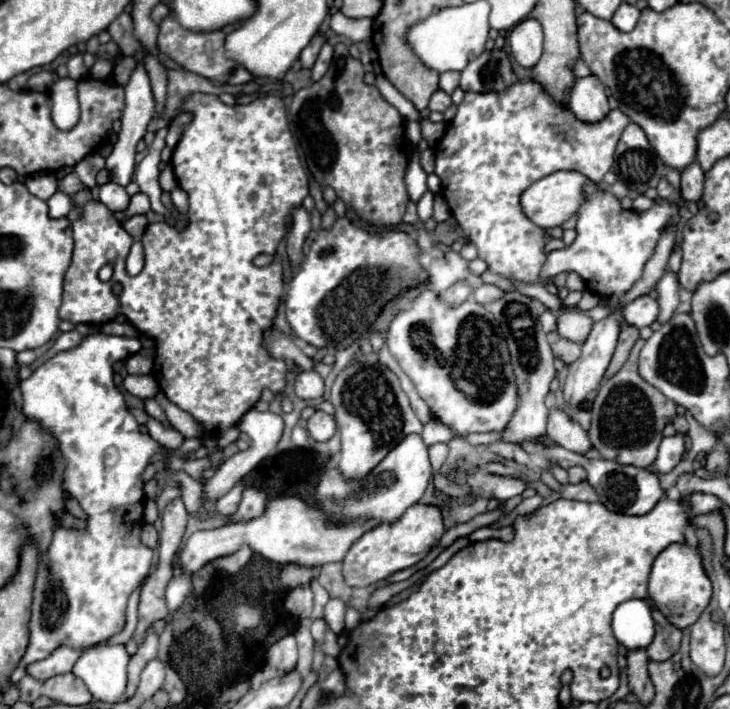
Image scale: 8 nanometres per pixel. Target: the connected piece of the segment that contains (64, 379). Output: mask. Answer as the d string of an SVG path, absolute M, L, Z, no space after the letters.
M96 332L86 336L78 348L58 352L46 364L42 364L28 380L20 382L22 410L28 418L40 422L40 426L52 432L60 440L60 450L66 460L64 488L80 502L88 514L88 530L78 532L70 528L58 528L46 554L40 556L42 570L38 570L30 620L30 646L22 656L24 666L44 660L58 646L84 648L94 646L114 634L126 624L128 596L144 582L152 566L152 550L140 544L142 512L144 512L144 482L142 472L150 464L150 458L162 450L162 446L148 434L140 434L138 422L128 412L124 396L114 386L112 364L126 356L136 354L142 348L140 338L108 336Z

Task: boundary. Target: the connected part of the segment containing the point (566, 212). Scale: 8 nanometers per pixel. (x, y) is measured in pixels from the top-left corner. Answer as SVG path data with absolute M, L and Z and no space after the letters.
M554 172L538 182L534 182L528 190L524 190L522 198L520 198L520 204L524 208L524 214L534 222L538 224L540 228L554 228L554 226L560 226L564 224L568 218L572 218L580 206L584 204L584 200L588 198L586 192L584 192L584 186L592 182L588 180L584 174L580 172Z

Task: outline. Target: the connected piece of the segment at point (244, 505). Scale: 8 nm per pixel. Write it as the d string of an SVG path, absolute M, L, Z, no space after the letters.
M248 486L248 488L244 488L242 502L240 502L238 510L232 514L230 522L248 522L248 520L254 520L256 516L260 516L264 512L264 508L266 508L266 492Z

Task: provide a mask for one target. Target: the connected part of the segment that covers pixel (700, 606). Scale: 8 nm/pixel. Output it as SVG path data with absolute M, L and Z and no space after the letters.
M670 544L658 554L650 572L646 600L652 600L652 606L658 608L668 618L668 622L672 622L678 628L688 628L700 618L710 598L712 598L712 584L704 572L700 550L696 546Z

